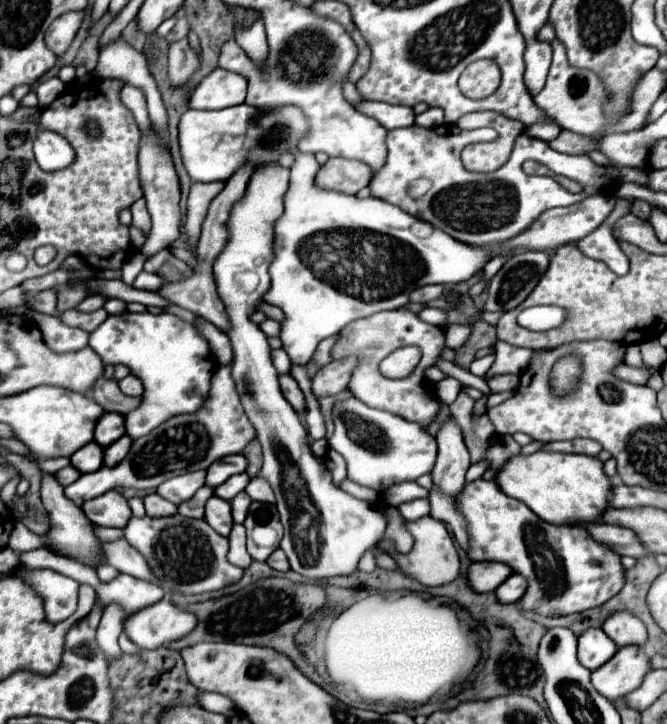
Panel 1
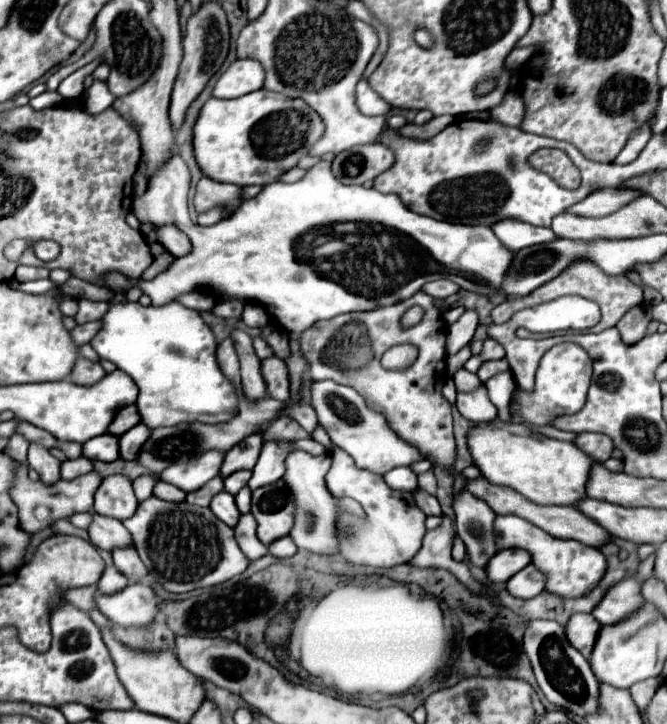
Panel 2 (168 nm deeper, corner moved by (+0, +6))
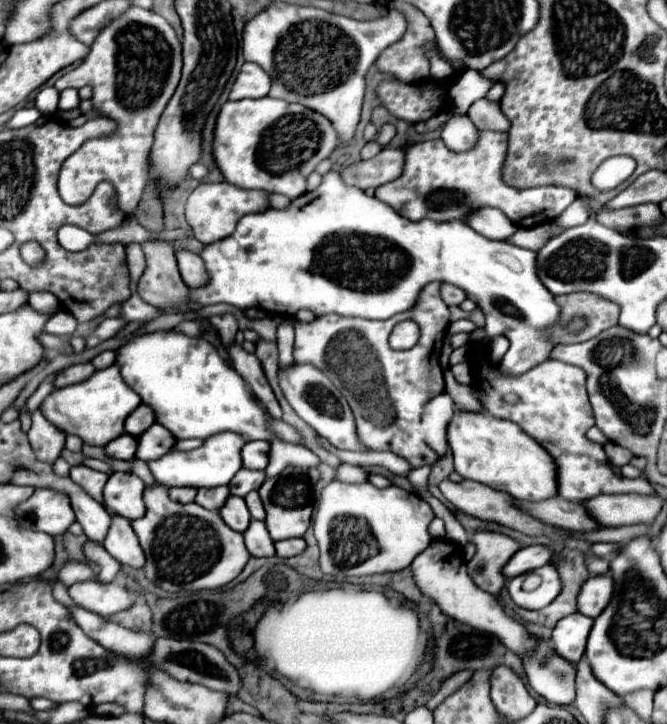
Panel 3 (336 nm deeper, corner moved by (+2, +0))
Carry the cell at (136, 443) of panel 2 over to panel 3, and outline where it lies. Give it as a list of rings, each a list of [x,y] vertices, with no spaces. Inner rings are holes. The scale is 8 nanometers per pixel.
[[[154,423],[138,437],[138,447],[136,447],[134,457],[142,459],[142,461],[160,459],[162,455],[166,455],[172,449],[174,443],[176,443],[176,439],[172,437],[172,433],[166,431],[162,425]]]

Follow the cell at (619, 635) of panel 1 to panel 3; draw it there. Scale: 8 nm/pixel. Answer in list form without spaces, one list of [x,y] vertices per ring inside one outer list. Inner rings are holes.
[[[600,575],[592,577],[582,585],[582,591],[578,595],[578,611],[586,617],[596,619],[604,607],[608,607],[612,599],[612,577]]]

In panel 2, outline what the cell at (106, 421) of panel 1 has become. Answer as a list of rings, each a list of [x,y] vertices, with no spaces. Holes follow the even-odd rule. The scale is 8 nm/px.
[[[130,405],[130,407],[118,411],[118,415],[114,417],[112,425],[108,427],[108,433],[114,433],[114,435],[120,437],[122,433],[126,433],[128,429],[132,429],[138,423],[140,423],[140,413],[138,413],[136,405]]]

